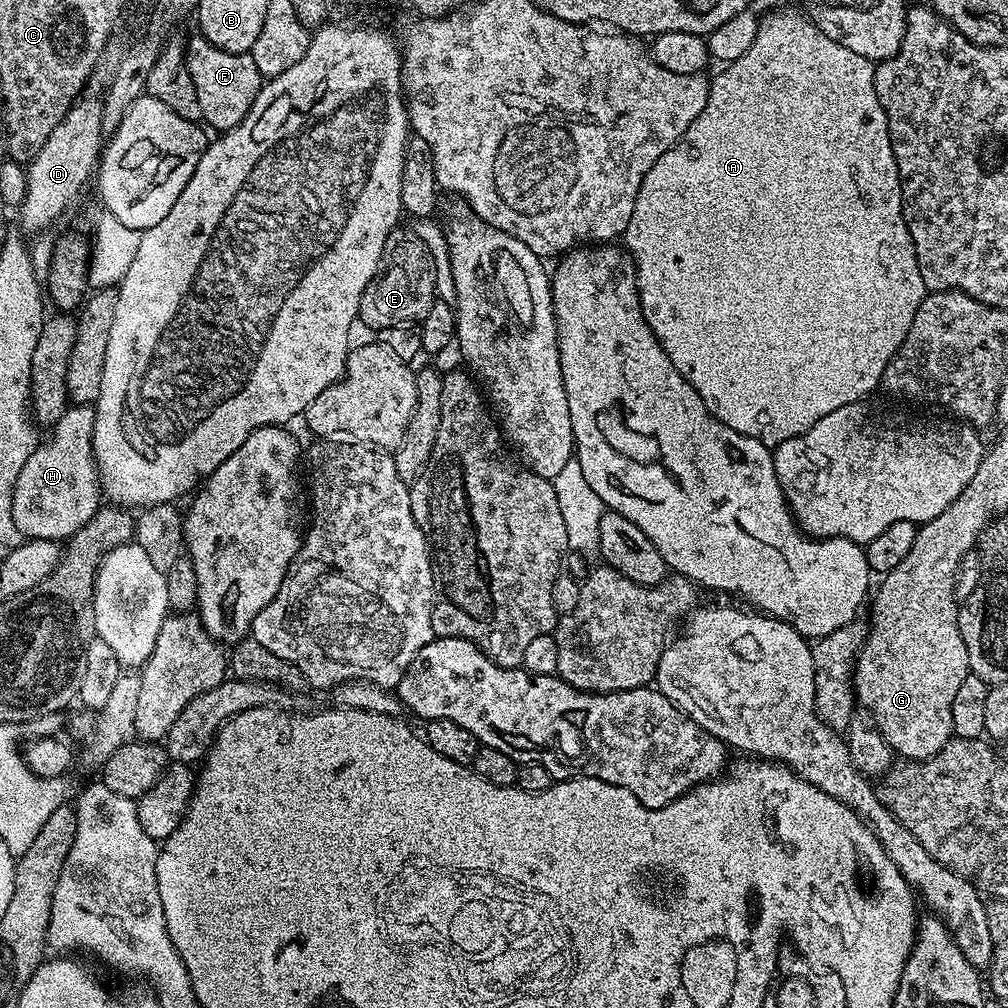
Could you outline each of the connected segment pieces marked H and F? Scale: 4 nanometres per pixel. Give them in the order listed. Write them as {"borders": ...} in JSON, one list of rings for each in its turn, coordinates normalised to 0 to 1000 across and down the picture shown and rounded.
{"borders":[[[[68,403],[65,411],[51,422],[48,438],[37,439],[34,450],[26,454],[18,478],[14,478],[14,522],[29,536],[66,537],[101,503],[99,470],[91,449],[94,404]]],[[[197,34],[191,36],[191,40],[185,44],[185,66],[192,81],[192,89],[196,89],[200,119],[207,128],[215,127],[215,132],[221,133],[244,117],[248,105],[252,105],[252,97],[258,92],[260,76],[256,65],[252,65],[249,52],[225,52],[213,48]]]]}

